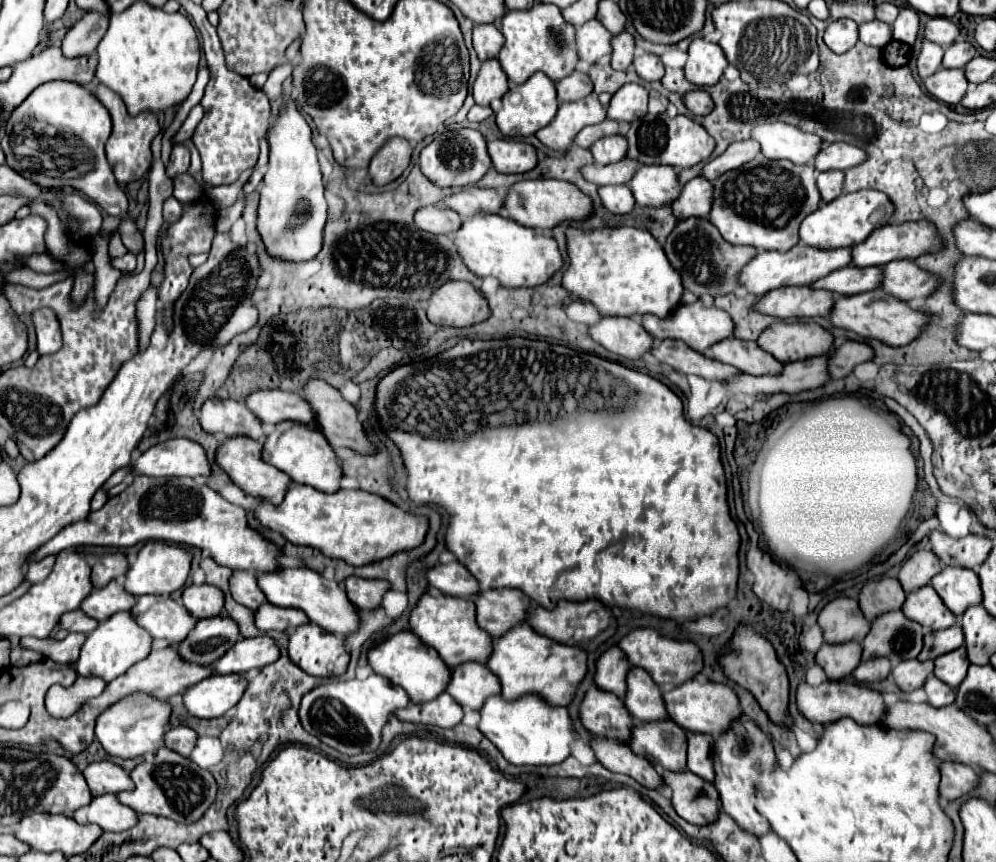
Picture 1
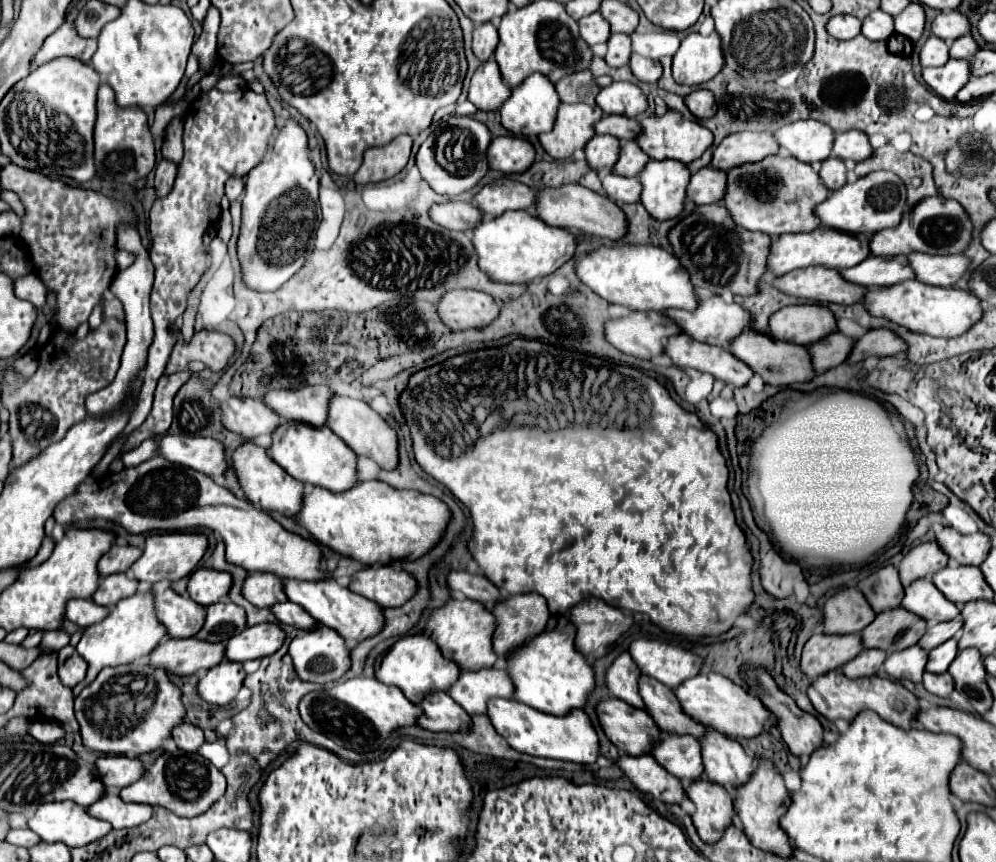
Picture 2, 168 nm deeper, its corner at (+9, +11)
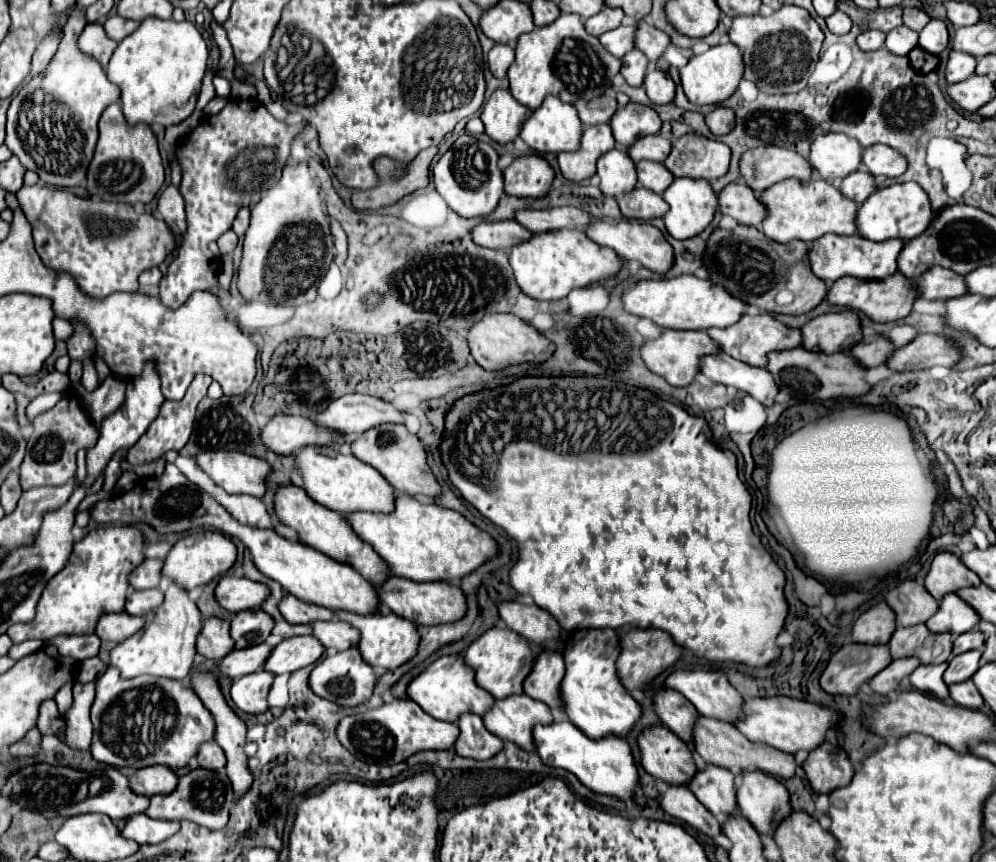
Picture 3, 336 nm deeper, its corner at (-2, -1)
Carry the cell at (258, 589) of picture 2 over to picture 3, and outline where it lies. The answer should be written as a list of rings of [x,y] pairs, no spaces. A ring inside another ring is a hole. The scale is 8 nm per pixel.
[[[286,593],[282,597],[282,601],[278,603],[278,609],[282,613],[282,617],[290,623],[314,623],[314,621],[330,621],[334,619],[332,611],[322,607],[322,605],[314,605],[308,601],[302,601],[290,593]]]

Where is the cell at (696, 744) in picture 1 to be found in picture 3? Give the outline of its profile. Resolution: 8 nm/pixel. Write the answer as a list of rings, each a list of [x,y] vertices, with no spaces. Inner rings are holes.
[[[742,771],[740,785],[736,787],[740,813],[752,821],[758,833],[768,833],[790,813],[790,795],[780,779],[764,771]]]

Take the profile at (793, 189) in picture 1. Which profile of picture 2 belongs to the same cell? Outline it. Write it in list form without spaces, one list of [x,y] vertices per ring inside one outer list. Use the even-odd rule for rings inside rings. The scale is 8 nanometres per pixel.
[[[777,153],[759,163],[747,163],[727,171],[725,207],[745,229],[779,237],[783,233],[817,229],[821,219],[815,215],[815,207],[823,203],[829,193],[831,191],[823,185],[821,177],[809,163],[797,161],[789,153]]]

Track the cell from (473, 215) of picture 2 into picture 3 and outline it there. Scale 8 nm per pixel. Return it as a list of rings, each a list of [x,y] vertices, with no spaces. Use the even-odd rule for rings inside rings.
[[[482,221],[472,229],[472,241],[480,247],[490,249],[502,249],[508,251],[512,245],[518,245],[520,241],[526,241],[530,237],[528,229],[518,225],[516,221]]]

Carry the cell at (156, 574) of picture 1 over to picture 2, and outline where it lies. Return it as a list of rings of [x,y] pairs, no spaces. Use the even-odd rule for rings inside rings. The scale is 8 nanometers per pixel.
[[[159,533],[159,535],[149,535],[145,543],[145,551],[131,565],[129,575],[135,577],[141,583],[159,583],[159,581],[177,581],[181,577],[187,577],[195,571],[199,561],[203,559],[207,551],[207,537],[201,533]]]

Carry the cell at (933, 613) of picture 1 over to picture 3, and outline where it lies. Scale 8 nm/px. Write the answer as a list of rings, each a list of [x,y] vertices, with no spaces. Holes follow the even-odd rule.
[[[950,593],[942,601],[938,601],[938,611],[926,621],[926,627],[934,633],[960,635],[970,631],[978,621],[978,613],[968,603],[958,599],[958,595]]]

